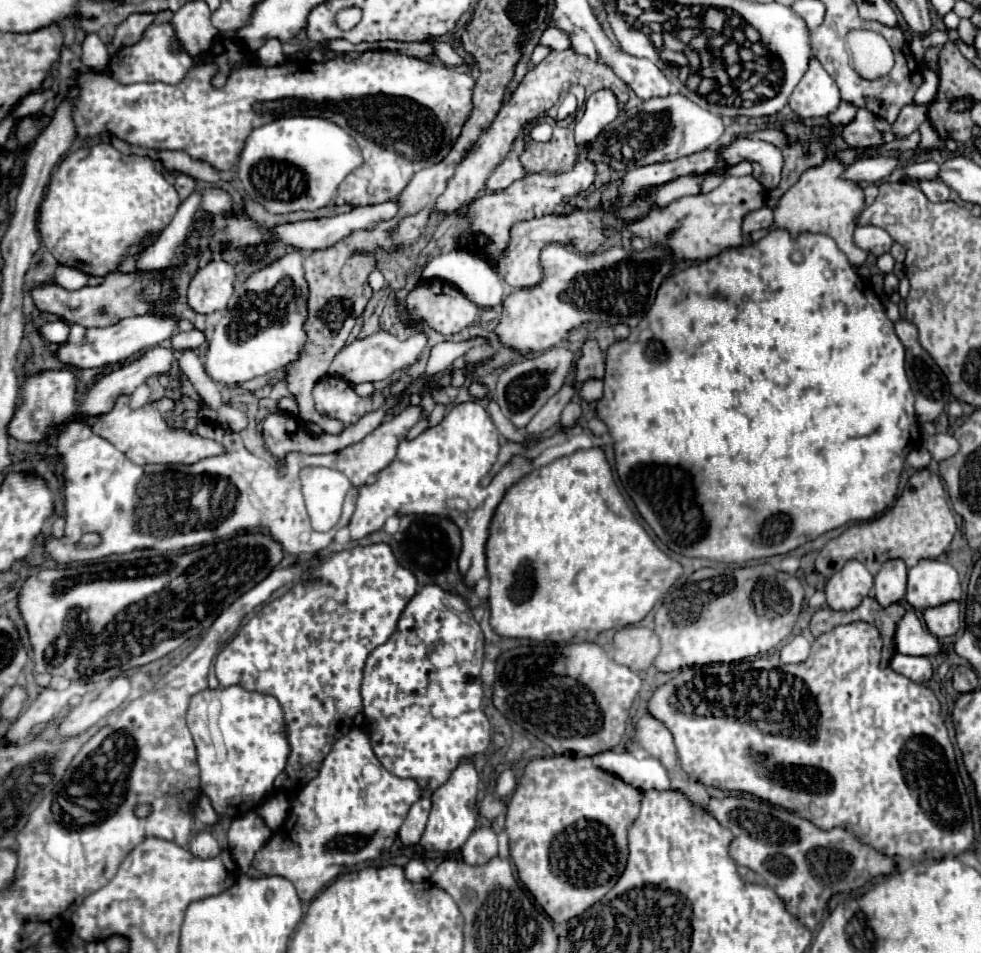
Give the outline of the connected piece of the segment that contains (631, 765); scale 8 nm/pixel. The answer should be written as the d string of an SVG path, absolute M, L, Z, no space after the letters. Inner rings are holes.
M604 751L592 757L594 765L614 773L616 777L620 777L622 781L634 785L640 791L650 791L650 789L670 789L670 777L668 771L664 769L664 765L654 759L654 757L646 757L646 759L638 759L632 753L614 753L614 751Z

